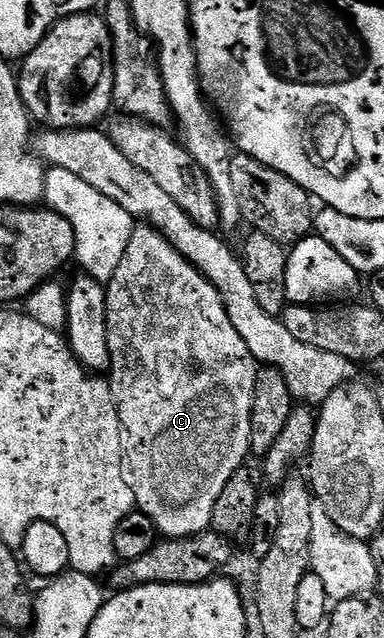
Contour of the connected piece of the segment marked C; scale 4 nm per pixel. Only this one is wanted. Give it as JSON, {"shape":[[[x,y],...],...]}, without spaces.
{"shape":[[[147,225],[134,227],[126,251],[122,254],[122,261],[106,284],[106,333],[110,349],[110,374],[107,381],[112,388],[112,404],[116,406],[120,422],[124,469],[136,498],[135,510],[150,517],[157,532],[165,539],[185,539],[191,535],[200,535],[212,526],[212,510],[218,497],[222,495],[222,489],[226,487],[226,481],[230,481],[230,477],[245,466],[244,458],[249,458],[250,455],[250,413],[258,370],[256,359],[250,349],[246,349],[246,341],[238,337],[238,329],[234,329],[222,297],[214,289],[212,282],[194,264],[188,263],[159,231]]]}

